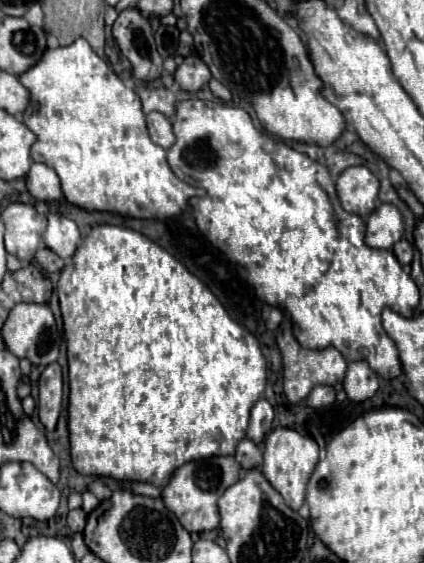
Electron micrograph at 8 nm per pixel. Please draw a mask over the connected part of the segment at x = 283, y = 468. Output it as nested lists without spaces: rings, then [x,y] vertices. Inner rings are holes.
[[[277,427],[265,439],[263,457],[265,457],[263,459],[263,475],[273,485],[273,489],[285,499],[285,503],[297,511],[305,503],[305,489],[307,489],[309,477],[319,459],[317,443],[311,437],[303,437],[293,429]]]

